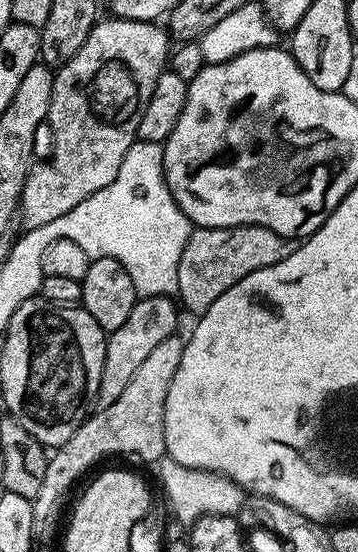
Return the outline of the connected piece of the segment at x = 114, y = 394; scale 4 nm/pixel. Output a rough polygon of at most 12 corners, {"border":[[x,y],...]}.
{"border":[[170,296],[138,298],[108,332],[98,408],[119,401],[155,345],[178,330]]}

